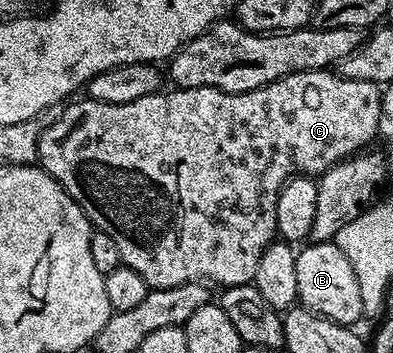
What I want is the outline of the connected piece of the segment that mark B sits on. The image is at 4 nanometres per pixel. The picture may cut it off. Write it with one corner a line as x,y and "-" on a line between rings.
334,242
308,243
295,253
297,258
297,294
298,303
310,312
329,318
338,324
358,325
363,316
361,290
357,286
357,274
349,266
349,258

